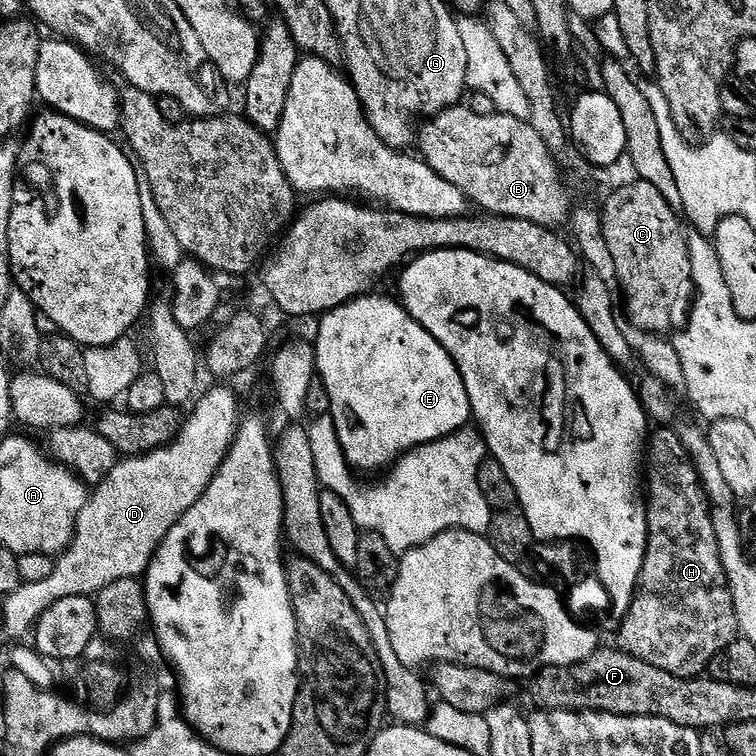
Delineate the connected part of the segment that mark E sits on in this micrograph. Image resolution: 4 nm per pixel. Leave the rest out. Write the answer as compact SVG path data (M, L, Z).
M378 295L360 296L355 300L349 301L348 304L338 306L332 312L321 315L318 320L320 329L316 332L316 340L314 339L316 371L318 379L326 382L326 391L330 393L330 402L332 403L330 415L336 427L338 440L344 451L344 457L348 459L353 469L360 474L363 474L363 472L376 472L379 468L384 467L384 469L387 469L389 466L395 465L396 461L405 452L412 448L417 448L419 444L429 444L435 440L441 440L444 436L459 432L461 428L472 420L472 407L470 406L470 398L466 394L466 386L462 382L462 374L458 370L456 363L450 358L448 351L411 316L399 299L392 298L392 300L387 300L386 297Z

